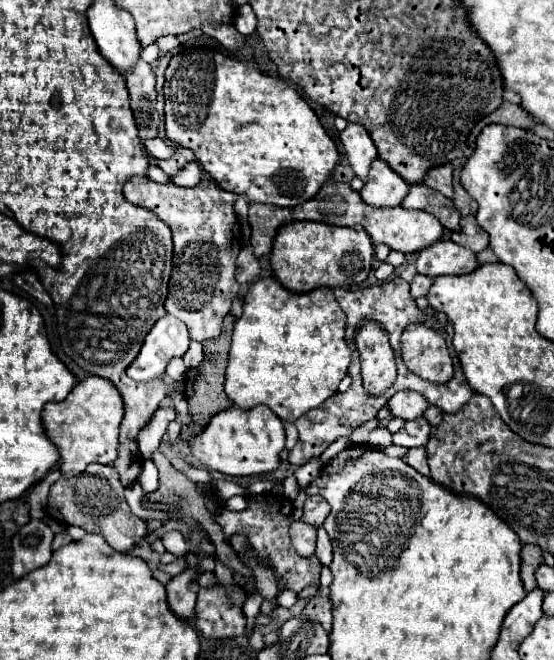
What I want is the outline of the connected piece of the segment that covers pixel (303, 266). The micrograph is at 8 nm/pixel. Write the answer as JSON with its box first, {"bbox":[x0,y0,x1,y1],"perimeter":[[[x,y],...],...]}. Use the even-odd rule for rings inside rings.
{"bbox":[271,221,373,293],"perimeter":[[[295,221],[279,227],[271,267],[277,281],[293,293],[305,293],[317,287],[343,287],[367,279],[373,263],[373,241],[363,227],[337,227],[317,221]]]}

